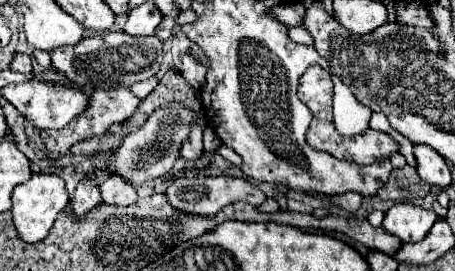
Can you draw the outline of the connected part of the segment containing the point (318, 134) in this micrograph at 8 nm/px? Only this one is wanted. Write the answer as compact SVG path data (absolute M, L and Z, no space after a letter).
M312 63L306 73L302 75L300 79L300 85L298 85L298 97L302 97L302 103L306 103L312 111L312 123L310 123L310 129L306 133L306 141L310 147L318 149L318 151L326 151L342 161L352 161L352 163L358 163L358 165L368 165L368 163L374 163L378 159L384 159L384 157L390 157L392 151L398 151L398 143L382 133L382 131L374 131L374 129L368 129L366 133L360 133L360 135L354 135L354 137L342 137L336 127L334 127L334 121L332 121L332 89L330 89L330 73L326 69L322 69L318 63Z

